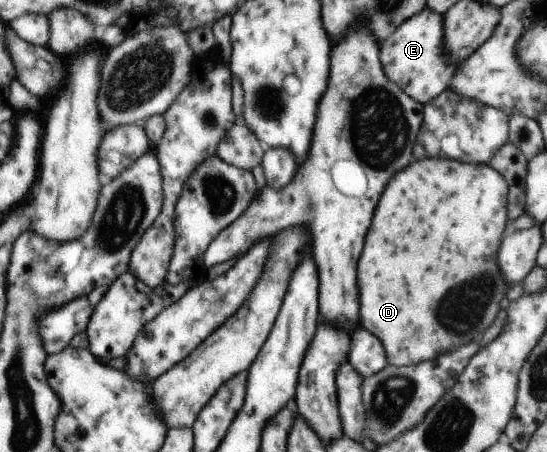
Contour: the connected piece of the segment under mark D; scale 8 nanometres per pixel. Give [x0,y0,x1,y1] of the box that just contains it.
[358,158,510,366]

